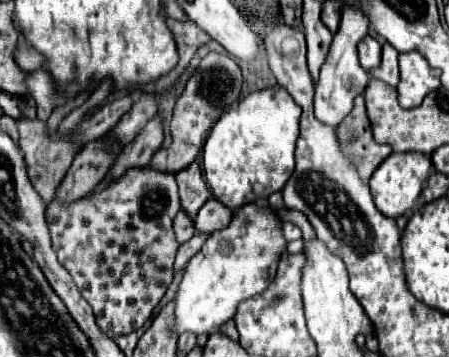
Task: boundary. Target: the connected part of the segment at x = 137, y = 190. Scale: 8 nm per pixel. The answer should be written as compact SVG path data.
M130 167L122 177L110 181L100 193L88 193L74 203L60 203L52 199L46 207L46 223L52 237L52 249L58 255L60 265L74 279L80 295L92 305L102 333L118 337L138 331L152 315L154 307L164 297L174 277L174 257L178 241L174 239L172 219L180 211L178 185L174 173L164 173L144 167Z

